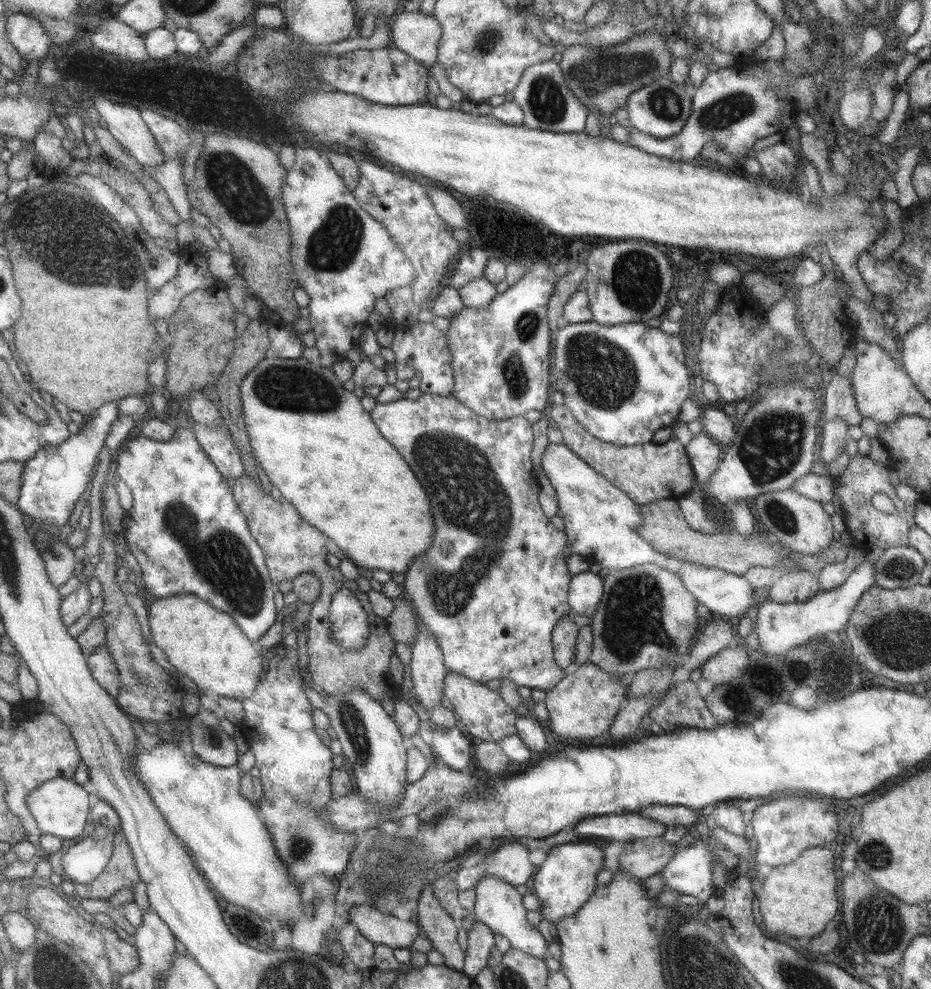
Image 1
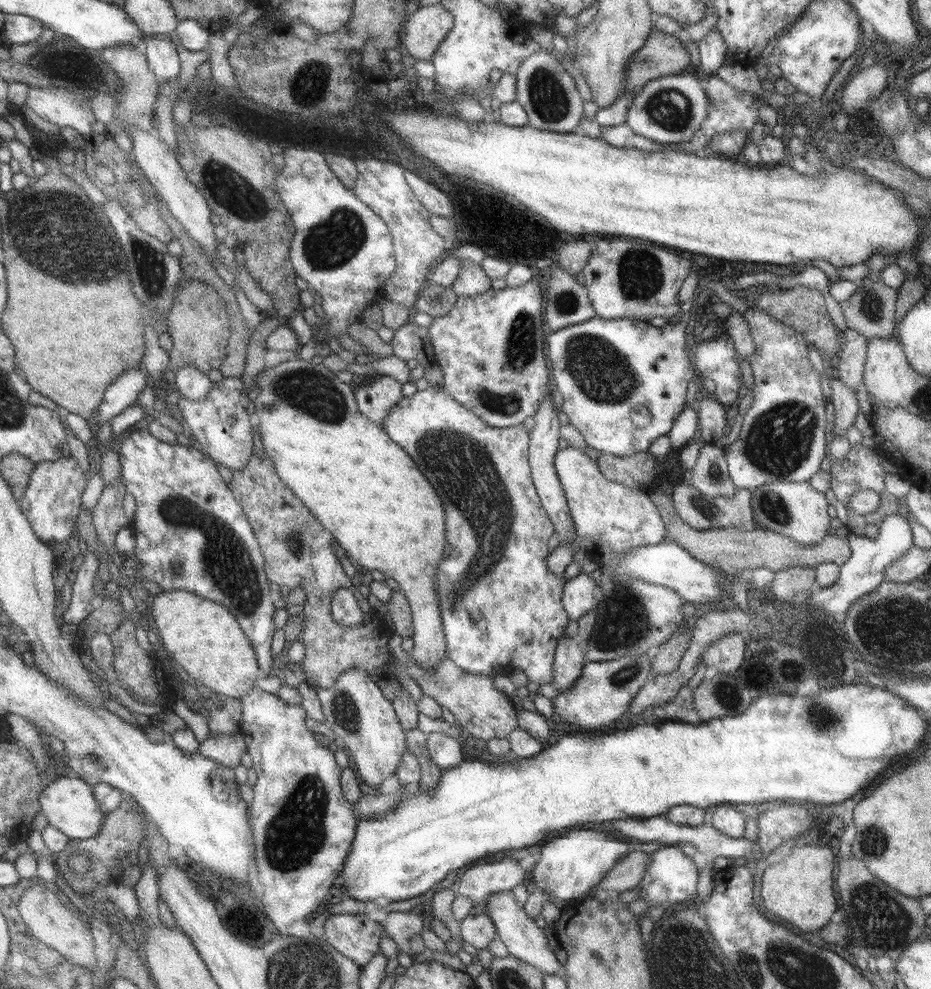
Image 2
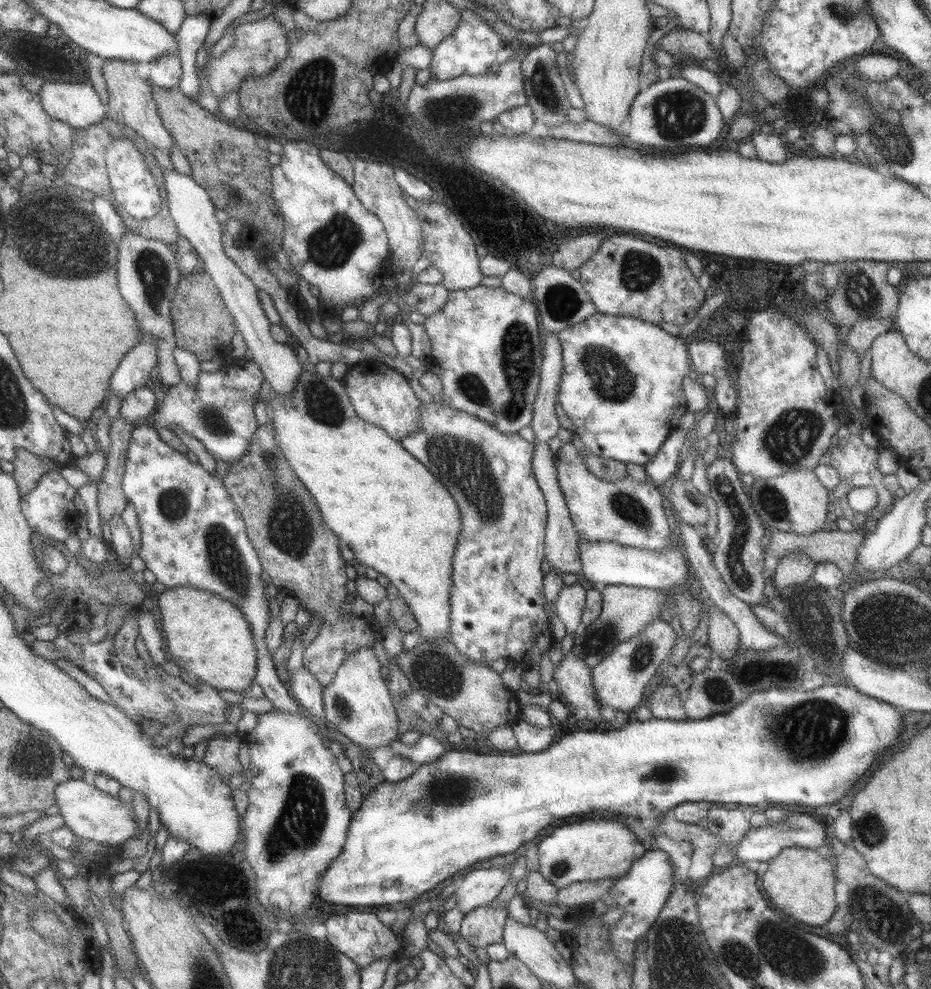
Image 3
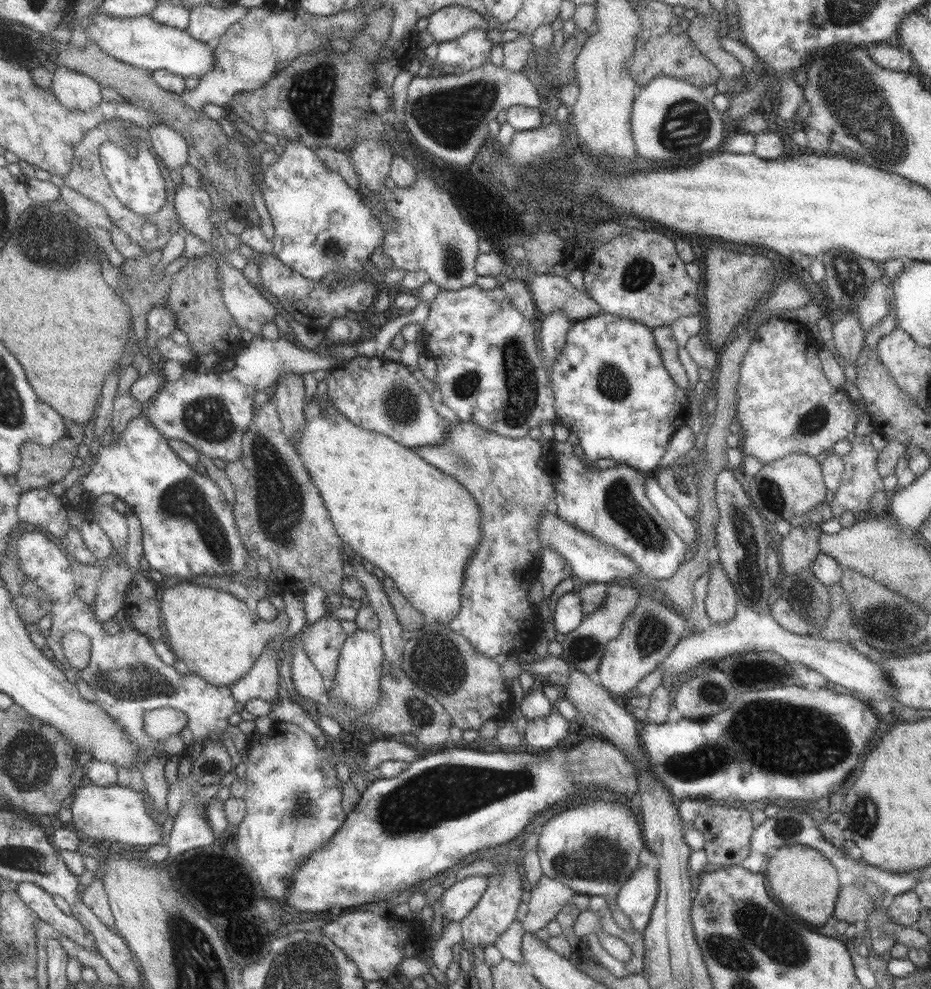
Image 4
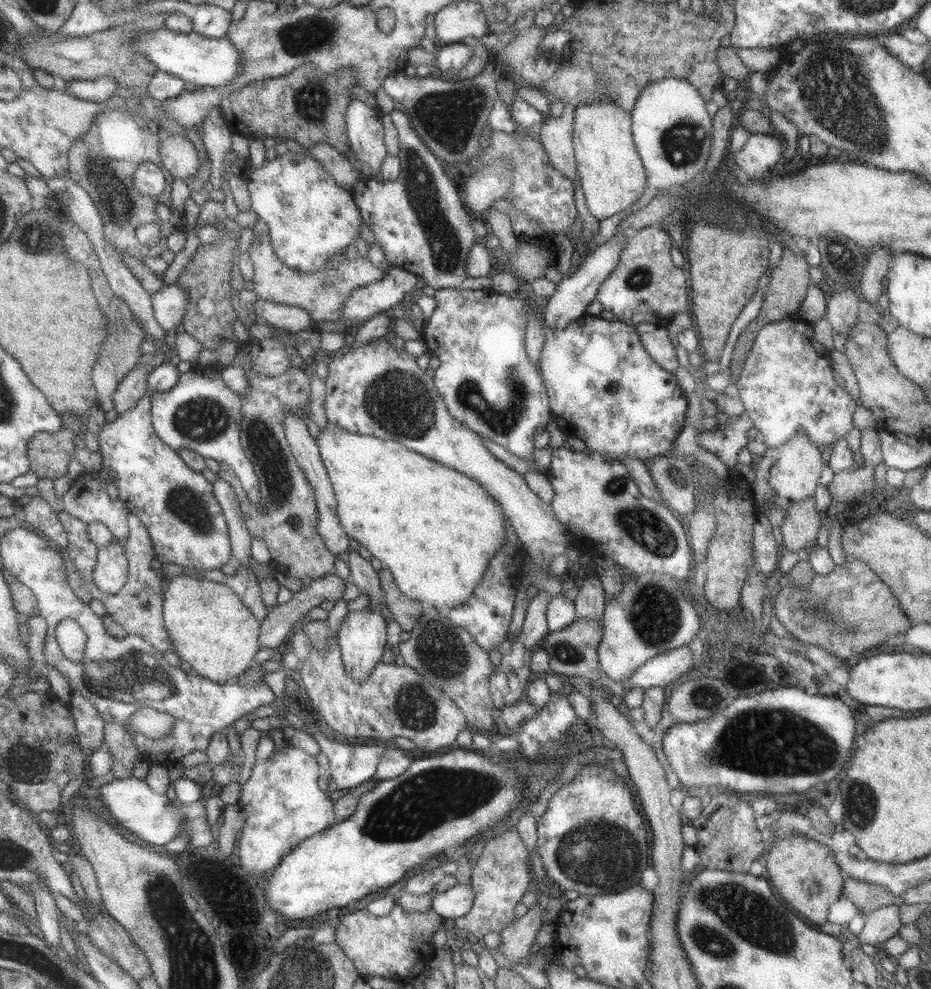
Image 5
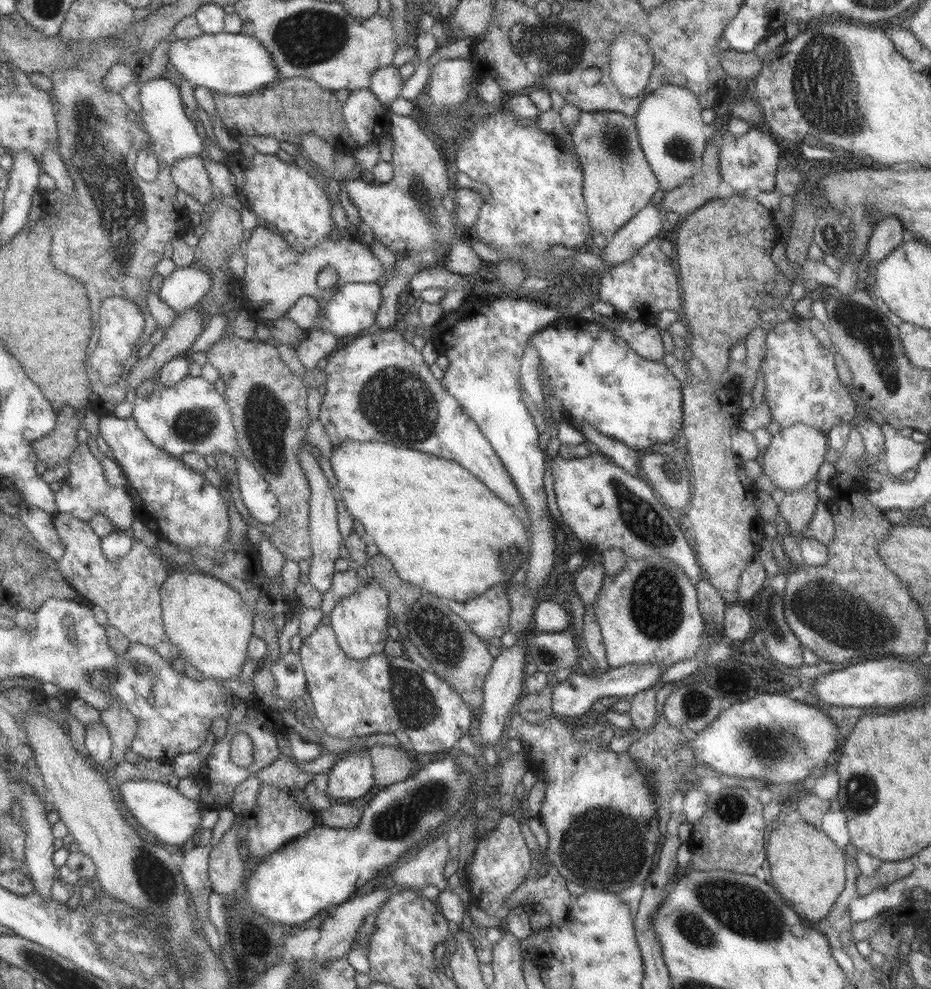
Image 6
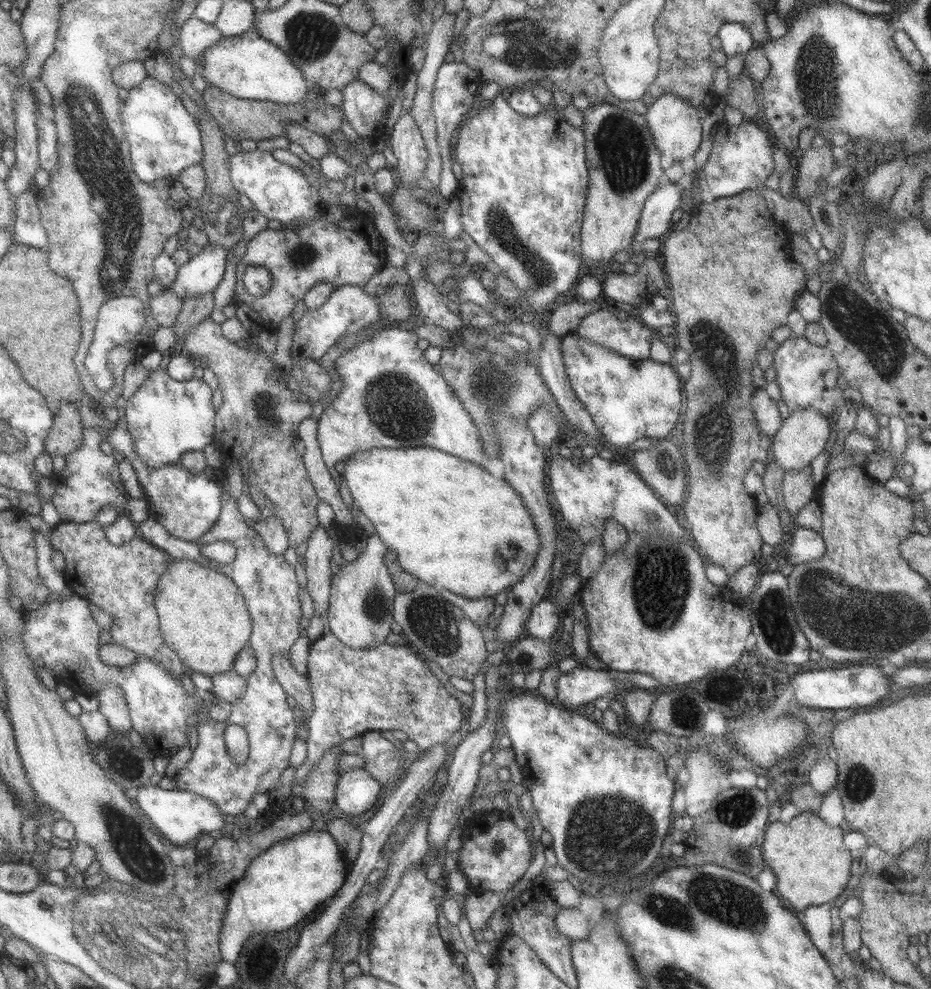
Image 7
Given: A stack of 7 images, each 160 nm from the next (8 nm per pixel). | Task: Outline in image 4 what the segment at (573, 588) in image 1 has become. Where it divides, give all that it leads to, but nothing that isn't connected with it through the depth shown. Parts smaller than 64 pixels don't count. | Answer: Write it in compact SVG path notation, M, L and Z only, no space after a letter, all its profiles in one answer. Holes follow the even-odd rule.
M573 591L562 594L553 608L554 629L564 635L573 632L583 620L583 616L579 595Z

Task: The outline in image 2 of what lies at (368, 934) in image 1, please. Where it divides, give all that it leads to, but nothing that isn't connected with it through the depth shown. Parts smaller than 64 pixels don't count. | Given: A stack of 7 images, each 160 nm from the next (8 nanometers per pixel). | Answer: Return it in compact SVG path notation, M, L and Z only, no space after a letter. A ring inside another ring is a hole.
M379 912L376 916L382 924L382 935L391 938L400 953L411 954L409 939L423 931L421 916L409 912Z

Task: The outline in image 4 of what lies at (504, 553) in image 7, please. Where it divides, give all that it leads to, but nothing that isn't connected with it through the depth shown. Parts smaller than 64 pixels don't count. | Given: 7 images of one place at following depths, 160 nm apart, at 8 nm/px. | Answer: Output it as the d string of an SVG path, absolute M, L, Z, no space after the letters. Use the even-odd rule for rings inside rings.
M326 392L322 395L315 395L314 393L313 398L304 404L303 416L303 432L299 436L293 437L290 442L293 444L293 449L295 449L303 469L307 471L313 485L319 490L318 493L321 494L321 500L323 500L323 504L325 504L325 508L329 512L329 518L331 518L341 542L350 546L351 550L355 550L355 553L359 554L362 559L368 560L373 567L381 569L385 576L393 581L397 591L405 597L405 600L425 617L426 622L436 620L447 625L460 609L460 592L461 588L463 588L465 566L467 566L468 558L472 555L480 539L479 507L475 506L475 502L471 500L473 497L466 490L463 492L463 487L455 479L451 479L451 476L443 475L439 470L431 468L427 462L423 461L411 449L395 443L391 438L383 434L359 428L359 426L347 420L329 400Z

